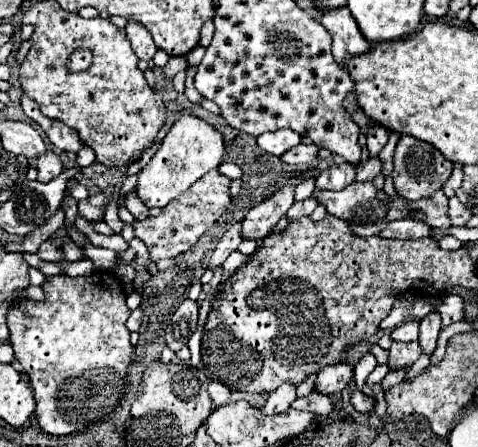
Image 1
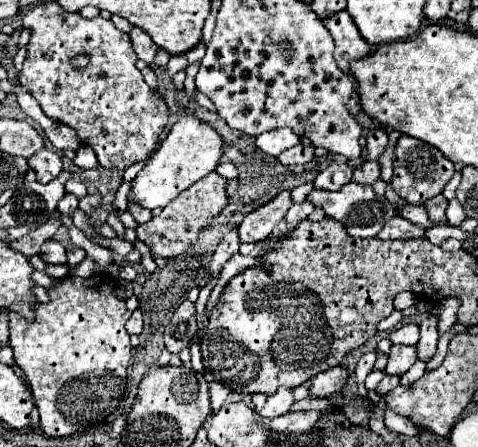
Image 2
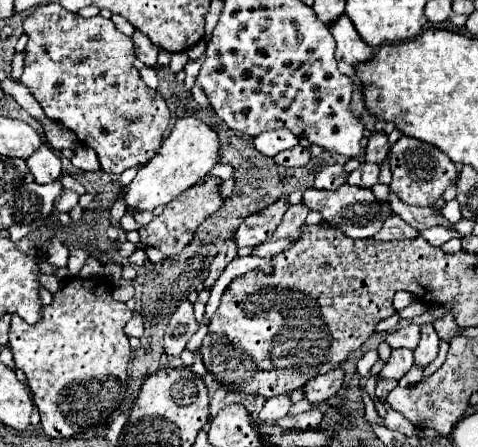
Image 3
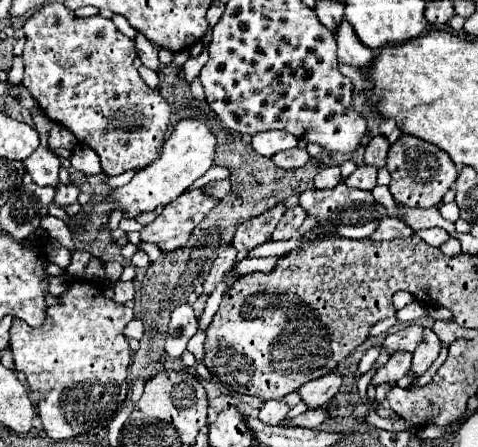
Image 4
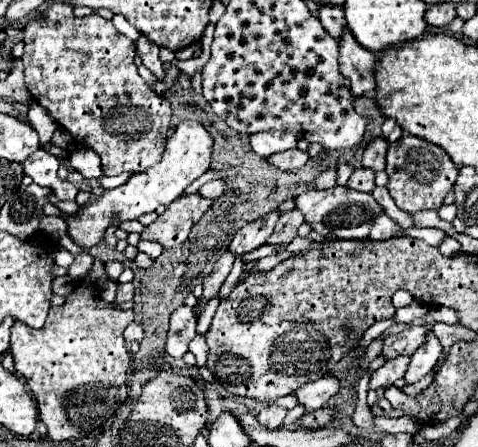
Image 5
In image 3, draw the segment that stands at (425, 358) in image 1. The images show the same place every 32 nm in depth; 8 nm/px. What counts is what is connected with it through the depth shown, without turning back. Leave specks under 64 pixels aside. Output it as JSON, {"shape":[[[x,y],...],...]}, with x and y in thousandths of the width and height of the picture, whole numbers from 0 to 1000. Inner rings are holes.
{"shape":[[[864,817],[856,832],[833,852],[833,861],[839,866],[862,864],[881,850],[883,839],[885,828],[877,819]]]}

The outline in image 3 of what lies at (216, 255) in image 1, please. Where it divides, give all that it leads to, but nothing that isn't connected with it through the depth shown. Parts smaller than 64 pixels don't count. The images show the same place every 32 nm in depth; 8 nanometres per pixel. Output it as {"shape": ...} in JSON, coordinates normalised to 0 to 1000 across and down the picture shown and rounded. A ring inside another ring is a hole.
{"shape":[[[485,532],[485,537],[477,537],[477,546],[464,550],[464,559],[456,564],[456,573],[444,582],[444,591],[439,591],[439,609],[435,609],[435,622],[427,626],[427,644],[435,644],[435,649],[448,644],[452,626],[460,622],[460,613],[469,609],[469,600],[494,577],[494,564],[498,564],[498,555],[494,555],[494,541],[490,541],[490,532]]]}

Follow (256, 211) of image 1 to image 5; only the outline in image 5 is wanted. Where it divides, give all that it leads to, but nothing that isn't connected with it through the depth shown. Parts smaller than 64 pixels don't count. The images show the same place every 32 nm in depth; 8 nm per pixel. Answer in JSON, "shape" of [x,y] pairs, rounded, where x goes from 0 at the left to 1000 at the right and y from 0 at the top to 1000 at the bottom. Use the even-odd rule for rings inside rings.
{"shape":[[[573,470],[573,474],[565,474],[561,483],[527,497],[527,501],[519,501],[519,506],[510,506],[510,510],[485,532],[477,559],[481,559],[485,568],[502,573],[502,568],[527,564],[527,559],[536,559],[540,550],[556,546],[556,537],[561,537],[561,528],[569,523],[573,501],[577,501],[582,488],[586,488],[586,479]]]}

